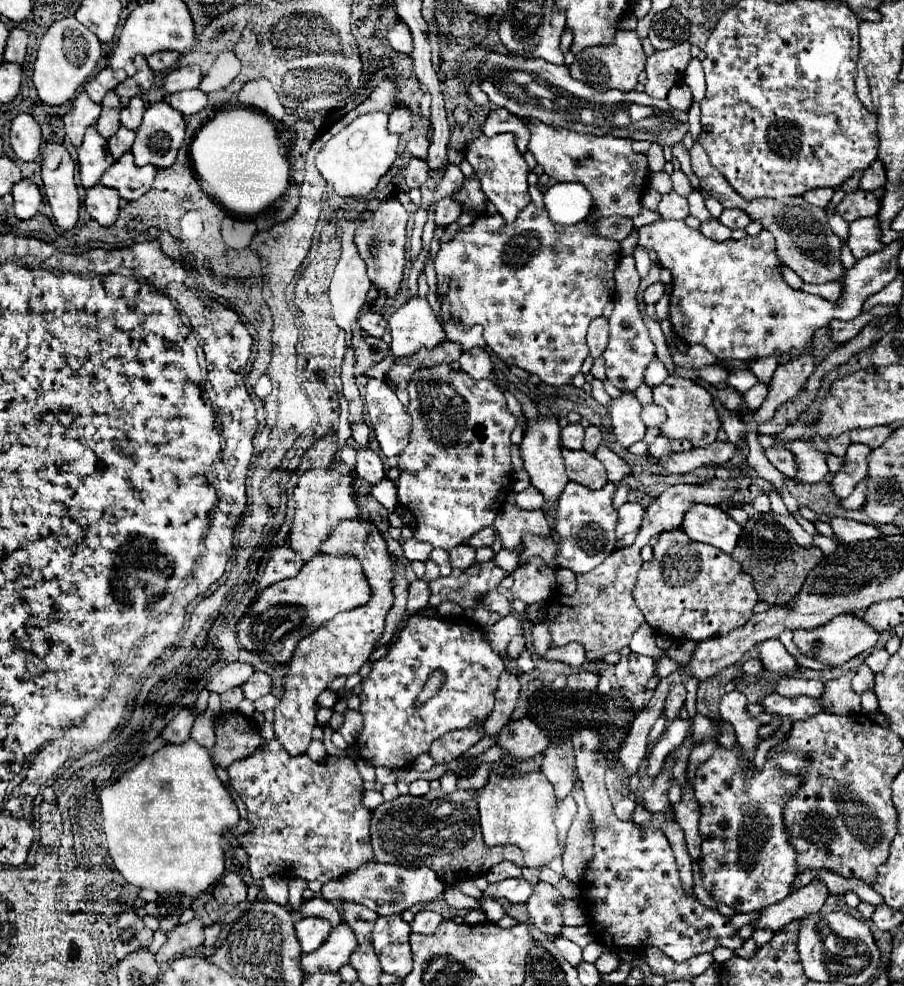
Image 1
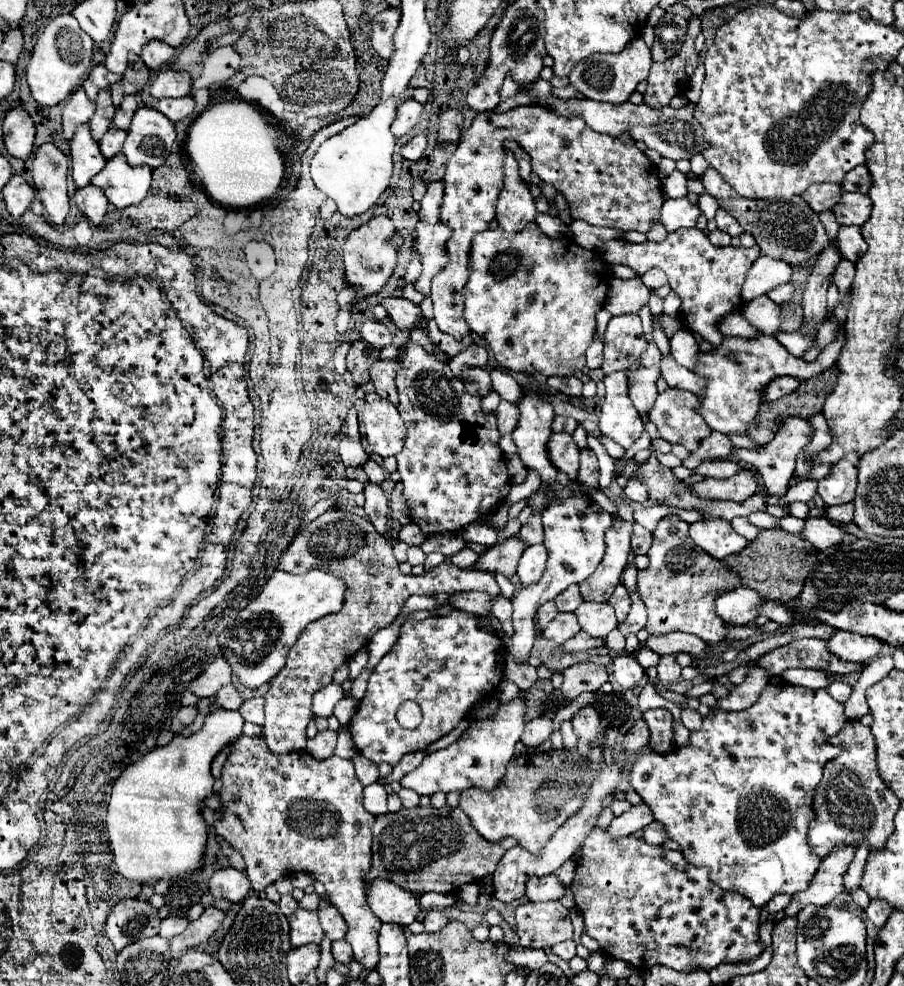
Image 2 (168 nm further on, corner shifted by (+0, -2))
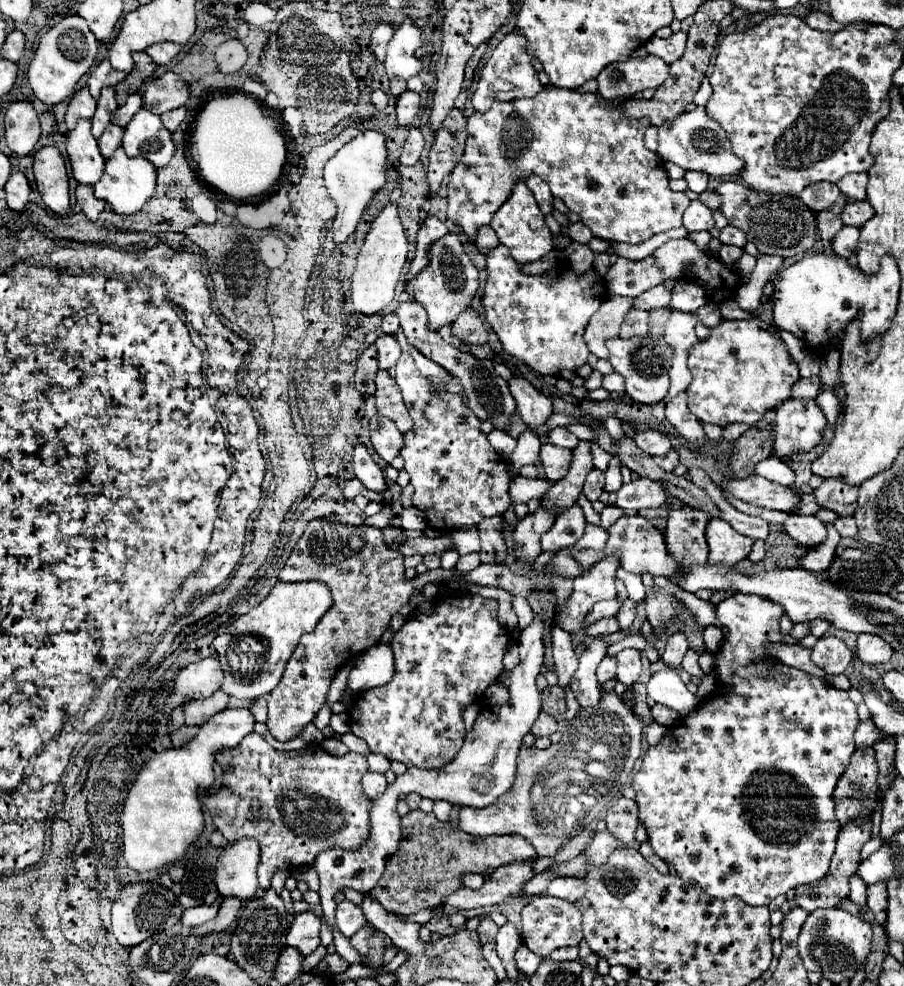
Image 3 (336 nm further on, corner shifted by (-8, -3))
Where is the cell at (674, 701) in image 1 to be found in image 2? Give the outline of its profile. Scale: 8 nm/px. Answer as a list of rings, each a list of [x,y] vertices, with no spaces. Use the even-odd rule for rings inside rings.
[[[665,654],[661,656],[659,664],[657,664],[657,672],[659,672],[659,680],[663,684],[673,684],[675,680],[679,680],[681,676],[681,666],[677,664],[675,654]]]

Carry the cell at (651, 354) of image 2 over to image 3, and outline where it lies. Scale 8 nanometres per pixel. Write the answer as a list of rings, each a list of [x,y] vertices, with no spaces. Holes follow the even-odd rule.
[[[647,335],[645,339],[609,339],[607,347],[611,351],[609,363],[613,363],[615,371],[625,377],[625,387],[627,395],[645,405],[655,405],[661,399],[665,399],[669,391],[669,379],[667,379],[667,369],[669,369],[669,347],[665,347],[663,339],[653,339]]]

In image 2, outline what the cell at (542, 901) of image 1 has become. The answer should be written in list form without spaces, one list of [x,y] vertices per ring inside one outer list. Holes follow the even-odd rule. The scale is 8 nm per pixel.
[[[523,902],[515,910],[515,934],[523,948],[551,948],[573,938],[569,910],[561,902]]]

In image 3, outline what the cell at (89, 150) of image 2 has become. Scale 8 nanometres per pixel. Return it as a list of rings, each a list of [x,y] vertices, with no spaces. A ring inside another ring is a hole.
[[[81,119],[67,135],[67,155],[73,177],[83,185],[95,185],[105,169],[97,139],[91,135],[91,121]]]

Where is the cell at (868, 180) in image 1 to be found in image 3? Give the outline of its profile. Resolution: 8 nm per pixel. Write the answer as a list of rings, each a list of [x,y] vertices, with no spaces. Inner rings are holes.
[[[853,173],[853,175],[845,175],[845,179],[841,179],[837,183],[837,187],[841,189],[841,193],[851,199],[851,201],[861,201],[867,199],[867,181],[869,175],[867,173]]]

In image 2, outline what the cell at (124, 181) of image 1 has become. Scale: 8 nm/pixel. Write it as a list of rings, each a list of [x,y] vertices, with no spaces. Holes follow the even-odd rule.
[[[115,154],[91,184],[101,188],[115,208],[127,208],[139,204],[147,196],[151,186],[151,168],[129,166],[123,154]]]

